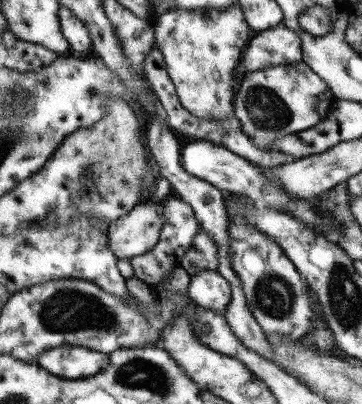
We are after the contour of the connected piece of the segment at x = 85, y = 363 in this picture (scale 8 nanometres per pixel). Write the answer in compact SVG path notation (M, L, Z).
M61 345L44 350L36 364L64 379L84 379L94 377L110 363L109 355L83 348L82 346Z

